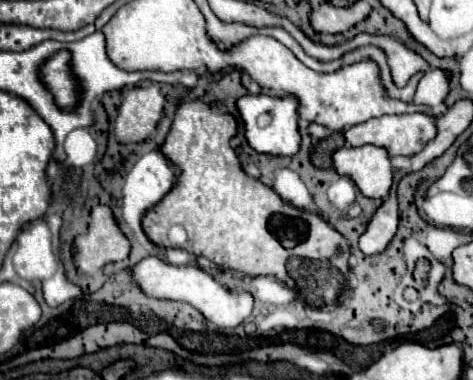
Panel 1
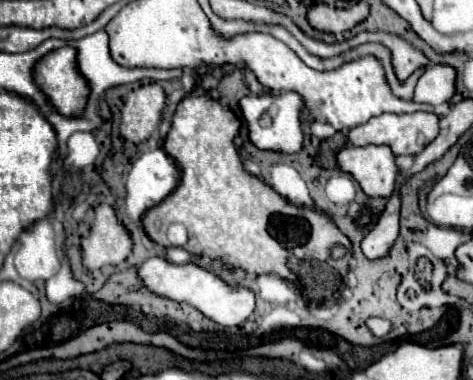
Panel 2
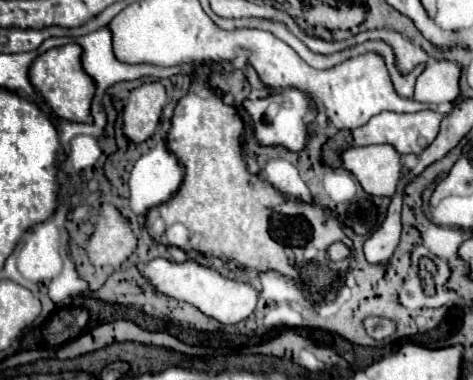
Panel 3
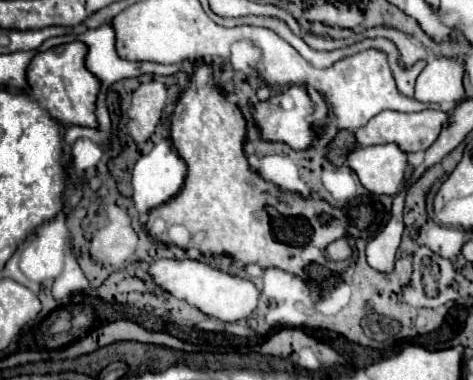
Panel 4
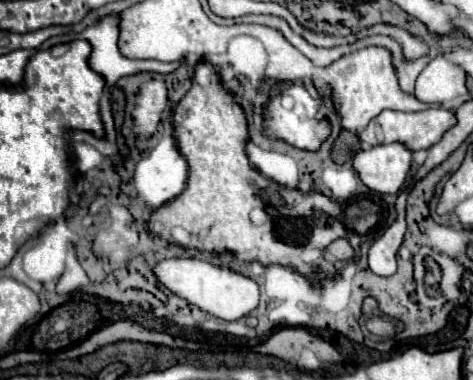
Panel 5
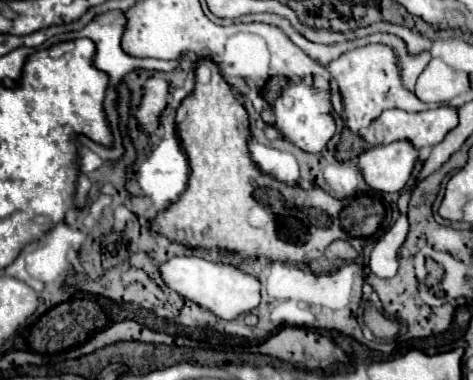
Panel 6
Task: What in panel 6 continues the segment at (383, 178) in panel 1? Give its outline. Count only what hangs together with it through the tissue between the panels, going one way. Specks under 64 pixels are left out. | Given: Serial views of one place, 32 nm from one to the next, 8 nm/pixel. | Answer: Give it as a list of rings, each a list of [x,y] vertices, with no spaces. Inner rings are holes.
[[[392,142],[364,150],[358,156],[358,168],[372,190],[400,192],[414,170],[416,156],[418,152],[410,142]]]

